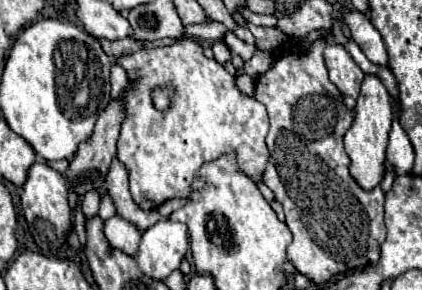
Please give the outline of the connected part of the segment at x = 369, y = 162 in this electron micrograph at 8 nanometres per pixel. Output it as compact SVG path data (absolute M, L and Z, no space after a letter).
M366 76L362 82L360 96L356 98L356 110L354 110L354 122L344 134L344 150L350 158L350 174L352 178L364 188L374 190L380 186L384 178L384 162L386 162L386 146L388 146L388 134L392 124L392 102L390 94L376 76Z

